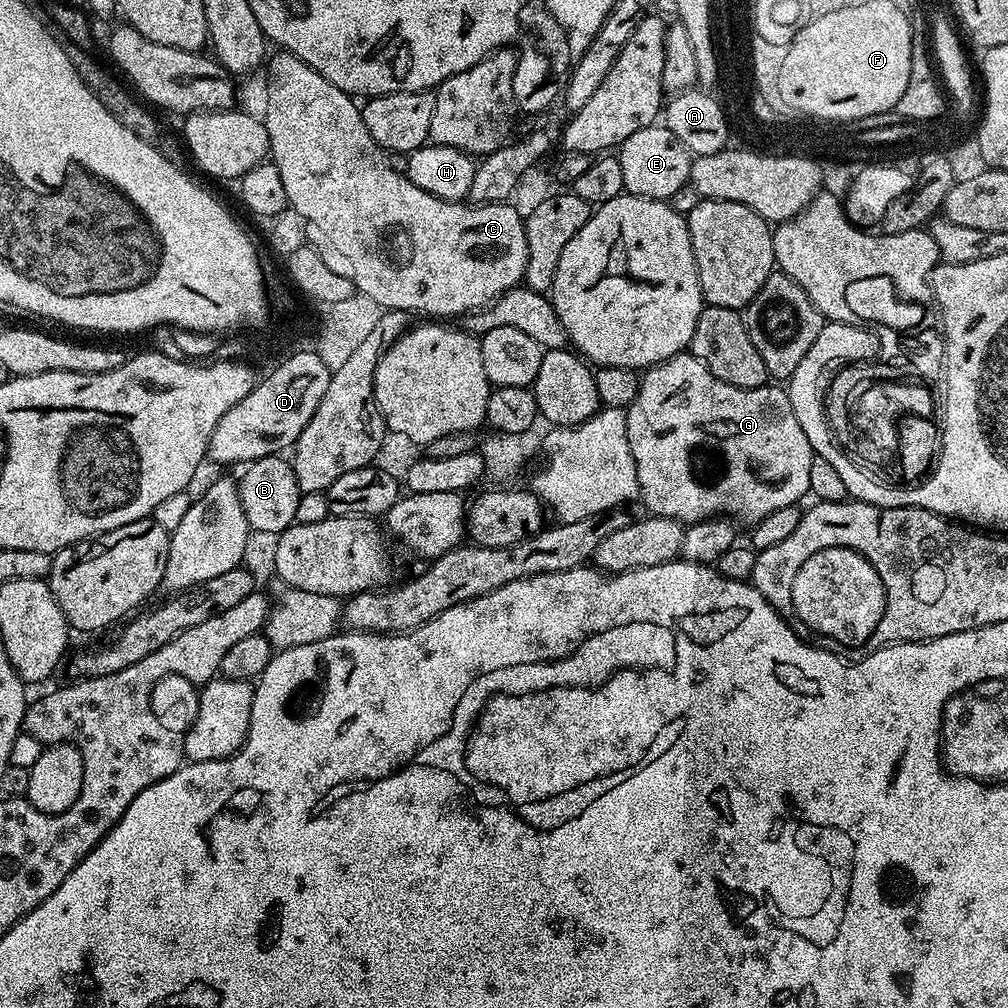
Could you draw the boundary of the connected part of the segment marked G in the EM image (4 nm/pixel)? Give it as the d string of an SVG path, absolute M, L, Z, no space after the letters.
M688 350L664 360L661 364L652 365L641 375L638 394L632 405L626 409L628 414L626 438L630 442L630 454L634 454L634 462L636 463L636 477L640 487L639 499L644 500L645 506L648 507L647 511L651 515L668 516L671 520L678 520L685 526L696 524L699 520L713 518L745 520L745 525L751 526L762 518L766 518L766 514L774 514L774 510L782 510L782 506L799 505L800 499L809 495L810 462L814 455L810 446L810 438L806 438L806 434L802 431L802 425L798 423L798 418L794 415L794 406L790 406L787 391L783 387L772 387L739 388L738 386L730 386L730 382L722 382L718 378L714 378L714 374L710 374L710 370L706 370L703 362Z

